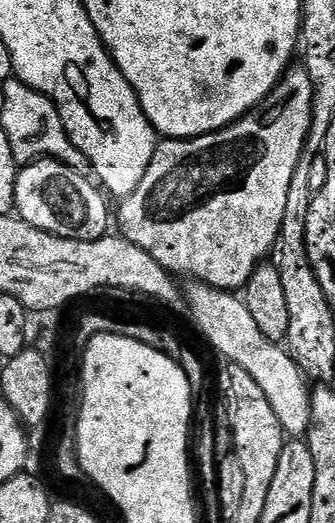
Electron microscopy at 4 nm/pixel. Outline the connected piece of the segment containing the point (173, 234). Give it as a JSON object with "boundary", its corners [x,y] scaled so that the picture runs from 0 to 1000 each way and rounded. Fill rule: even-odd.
{"boundary":[[[904,126],[863,128],[860,136],[839,145],[818,172],[779,199],[764,201],[752,212],[737,214],[716,229],[678,237],[669,245],[654,245],[645,252],[618,252],[612,260],[579,260],[567,268],[516,268],[490,264],[466,277],[466,293],[436,325],[436,340],[412,348],[412,363],[400,371],[367,377],[358,398],[358,436],[355,449],[373,459],[400,463],[460,501],[472,501],[499,520],[537,528],[567,530],[576,537],[621,543],[633,551],[672,554],[716,554],[731,549],[749,526],[758,524],[767,511],[803,495],[809,482],[827,472],[842,440],[842,415],[854,409],[854,377],[866,371],[866,346],[878,340],[878,325],[890,325],[890,310],[901,294],[922,281],[919,258],[937,250],[931,233],[931,159],[925,141]]]}

